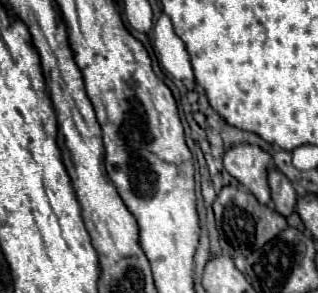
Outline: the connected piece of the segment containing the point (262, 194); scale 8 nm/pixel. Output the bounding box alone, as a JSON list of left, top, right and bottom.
[223,145,273,205]

